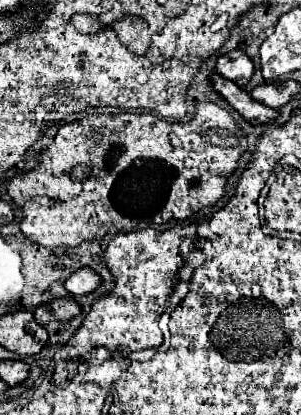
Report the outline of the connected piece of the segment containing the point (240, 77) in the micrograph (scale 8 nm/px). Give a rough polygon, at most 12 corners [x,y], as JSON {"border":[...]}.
{"border":[[239,49],[221,55],[217,73],[245,87],[255,71]]}

